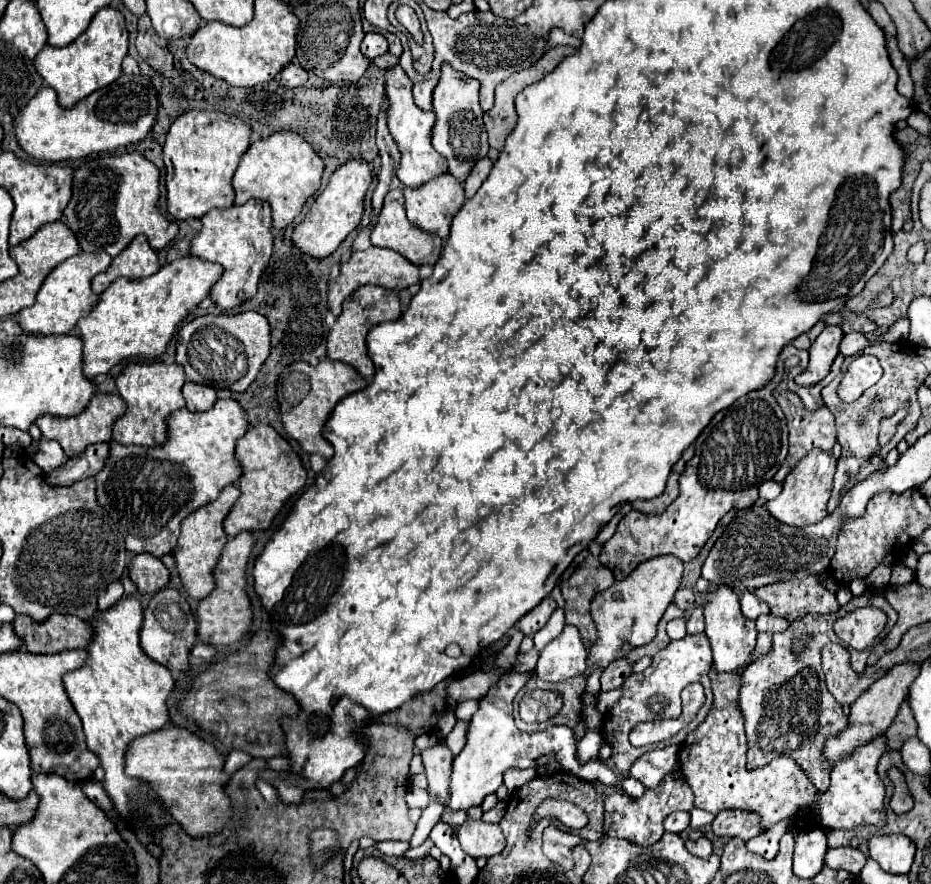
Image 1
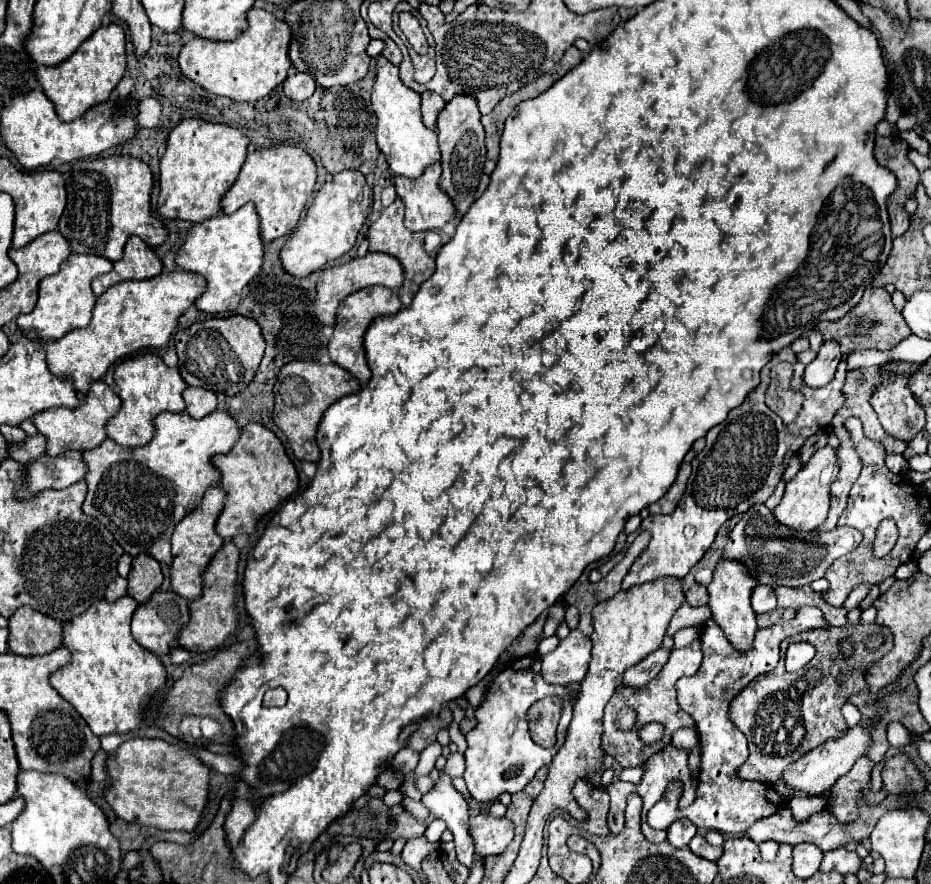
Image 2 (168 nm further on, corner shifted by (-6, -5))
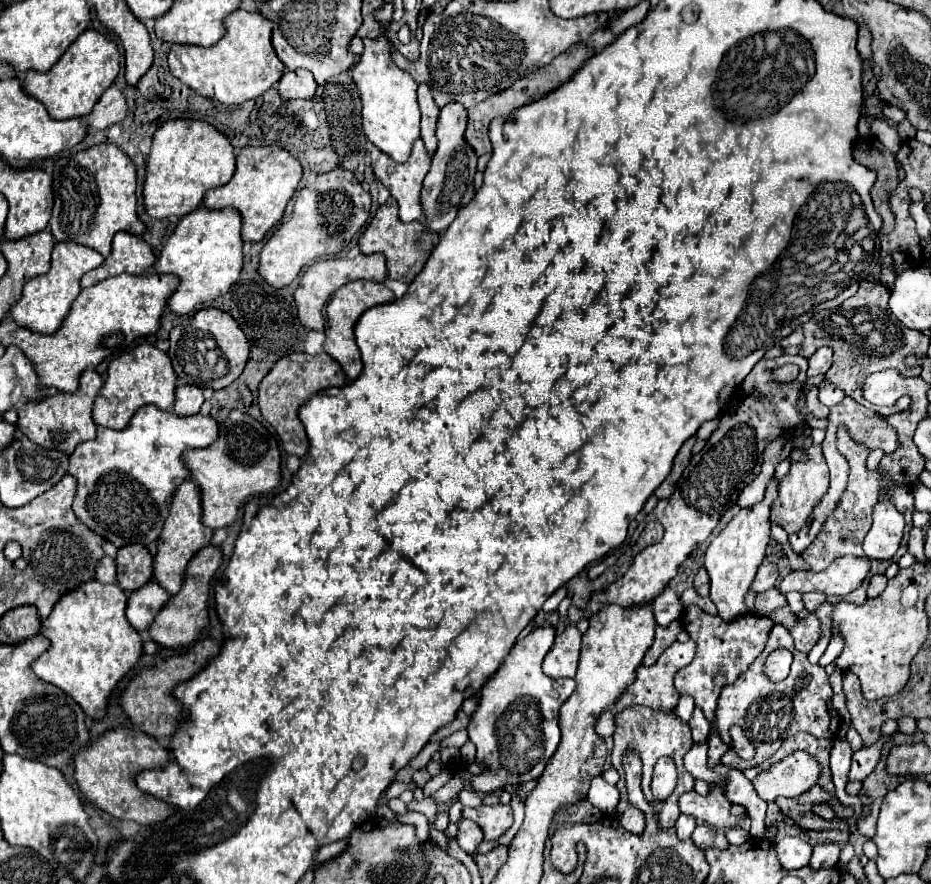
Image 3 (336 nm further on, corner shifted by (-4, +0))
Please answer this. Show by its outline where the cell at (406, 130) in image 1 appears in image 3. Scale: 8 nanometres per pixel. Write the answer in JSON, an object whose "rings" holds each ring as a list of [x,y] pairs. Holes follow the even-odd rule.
{"rings":[[[384,36],[376,38],[376,40],[370,40],[370,38],[364,38],[364,52],[360,54],[356,66],[352,66],[352,80],[358,88],[358,94],[360,94],[360,100],[362,100],[362,128],[368,136],[368,140],[378,146],[384,154],[388,154],[392,160],[396,162],[406,162],[406,158],[410,156],[410,150],[412,150],[412,144],[420,138],[420,108],[418,108],[418,102],[416,102],[416,88],[418,84],[410,78],[408,72],[400,70],[394,60],[392,60],[392,54],[390,54],[390,44]]]}

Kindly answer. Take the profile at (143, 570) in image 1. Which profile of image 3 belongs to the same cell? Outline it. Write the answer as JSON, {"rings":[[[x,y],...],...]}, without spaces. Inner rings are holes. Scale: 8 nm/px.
{"rings":[[[124,546],[116,554],[116,580],[122,590],[138,590],[152,578],[152,554],[146,546]]]}

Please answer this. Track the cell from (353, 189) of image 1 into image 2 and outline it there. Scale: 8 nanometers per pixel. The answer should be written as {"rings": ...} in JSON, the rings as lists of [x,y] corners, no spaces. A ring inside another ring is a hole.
{"rings":[[[346,169],[334,175],[330,181],[322,185],[316,193],[306,219],[300,223],[296,233],[286,241],[280,251],[282,265],[294,277],[306,277],[312,271],[322,269],[324,265],[336,261],[344,253],[348,253],[362,229],[372,207],[372,187],[366,183],[364,175],[358,169]]]}

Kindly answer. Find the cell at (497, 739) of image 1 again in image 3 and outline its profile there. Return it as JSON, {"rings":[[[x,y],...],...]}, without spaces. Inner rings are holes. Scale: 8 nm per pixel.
{"rings":[[[550,622],[534,626],[528,636],[520,638],[504,660],[502,668],[490,678],[480,696],[478,710],[470,716],[468,736],[476,744],[476,760],[488,766],[486,772],[472,776],[472,788],[490,794],[512,782],[528,782],[538,778],[560,742],[558,710],[576,688],[572,678],[548,678],[542,672],[542,660],[552,648],[556,628]]]}

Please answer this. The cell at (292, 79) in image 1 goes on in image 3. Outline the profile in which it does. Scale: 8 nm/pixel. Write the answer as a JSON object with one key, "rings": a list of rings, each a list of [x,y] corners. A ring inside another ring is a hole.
{"rings":[[[308,70],[286,72],[278,82],[278,94],[284,100],[294,100],[294,98],[308,100],[314,96],[314,92],[316,92],[316,82]]]}

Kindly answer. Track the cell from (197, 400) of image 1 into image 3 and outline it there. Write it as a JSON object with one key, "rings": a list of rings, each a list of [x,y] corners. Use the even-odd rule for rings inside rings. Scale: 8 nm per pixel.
{"rings":[[[182,384],[176,388],[176,402],[174,402],[174,414],[178,416],[194,416],[200,412],[200,406],[204,402],[202,390],[196,386]]]}

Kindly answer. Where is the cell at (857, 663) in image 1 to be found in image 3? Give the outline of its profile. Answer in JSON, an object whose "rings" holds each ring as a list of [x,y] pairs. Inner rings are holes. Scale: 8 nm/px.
{"rings":[[[774,626],[764,652],[754,660],[754,664],[750,664],[746,674],[742,674],[734,684],[728,684],[726,688],[722,688],[722,694],[718,698],[718,706],[714,712],[714,722],[710,726],[710,732],[718,732],[722,742],[730,744],[728,728],[732,724],[738,724],[746,732],[748,740],[756,746],[756,756],[752,760],[742,760],[730,748],[722,756],[722,764],[736,770],[760,766],[764,758],[770,758],[774,754],[774,742],[782,742],[788,736],[794,736],[796,732],[812,732],[814,736],[820,736],[820,738],[834,738],[834,734],[838,734],[840,730],[840,722],[832,722],[834,714],[828,708],[830,698],[832,698],[832,688],[824,668],[810,664],[806,654],[794,648],[792,636],[784,626]],[[776,648],[786,648],[794,656],[790,676],[782,682],[770,682],[762,672],[764,660]]]}

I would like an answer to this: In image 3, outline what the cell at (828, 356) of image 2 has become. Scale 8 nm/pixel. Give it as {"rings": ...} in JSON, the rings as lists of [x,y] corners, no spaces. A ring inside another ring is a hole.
{"rings":[[[820,348],[808,358],[808,376],[812,378],[818,374],[826,374],[830,366],[832,366],[832,350]]]}

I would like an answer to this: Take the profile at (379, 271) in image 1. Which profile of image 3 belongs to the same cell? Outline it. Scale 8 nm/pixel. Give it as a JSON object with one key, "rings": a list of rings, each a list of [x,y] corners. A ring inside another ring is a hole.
{"rings":[[[370,254],[370,256],[356,256],[356,258],[332,258],[332,260],[318,260],[314,262],[300,278],[298,288],[294,290],[294,302],[298,308],[298,318],[300,324],[310,328],[310,330],[324,330],[324,316],[322,308],[326,306],[328,298],[344,284],[352,280],[374,280],[374,282],[384,282],[386,280],[386,258],[382,254]]]}

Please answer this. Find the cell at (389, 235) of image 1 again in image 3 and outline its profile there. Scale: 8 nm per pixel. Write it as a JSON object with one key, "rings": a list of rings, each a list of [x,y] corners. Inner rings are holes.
{"rings":[[[388,198],[386,204],[382,204],[372,218],[372,222],[366,226],[364,234],[358,240],[360,252],[362,254],[374,254],[380,252],[386,256],[386,266],[388,266],[388,278],[390,280],[400,280],[410,284],[414,276],[424,268],[432,248],[438,244],[438,234],[428,232],[422,222],[402,222],[398,218],[398,206],[394,198]]]}

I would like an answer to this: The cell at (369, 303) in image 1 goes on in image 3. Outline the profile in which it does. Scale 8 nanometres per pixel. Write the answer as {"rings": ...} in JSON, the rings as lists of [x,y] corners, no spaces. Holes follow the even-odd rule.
{"rings":[[[356,280],[356,282],[344,284],[342,288],[338,288],[332,294],[332,300],[326,306],[326,342],[324,342],[324,350],[342,366],[348,380],[356,380],[360,370],[362,370],[360,350],[354,342],[354,324],[358,322],[358,318],[364,314],[366,308],[386,304],[386,302],[392,302],[392,300],[394,300],[394,292],[390,288],[386,288],[384,284],[378,284],[378,282],[372,282],[372,280]]]}

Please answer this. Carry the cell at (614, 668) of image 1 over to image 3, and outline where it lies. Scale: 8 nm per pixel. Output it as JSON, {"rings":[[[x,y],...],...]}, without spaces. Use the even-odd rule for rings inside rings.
{"rings":[[[680,620],[670,622],[666,628],[656,626],[656,638],[654,638],[654,644],[652,644],[650,650],[646,652],[642,664],[644,664],[644,666],[652,666],[652,664],[658,660],[658,656],[660,656],[660,654],[676,640],[676,634],[678,634],[680,630],[682,630],[682,622],[680,622]]]}

